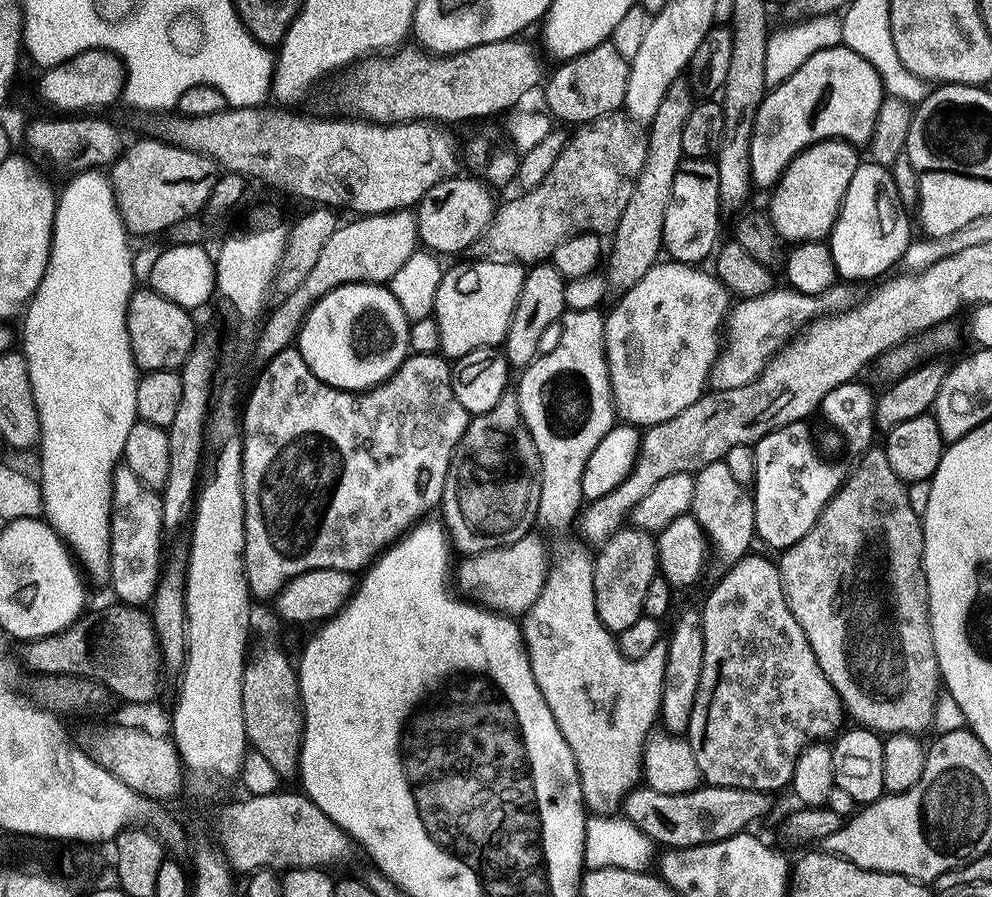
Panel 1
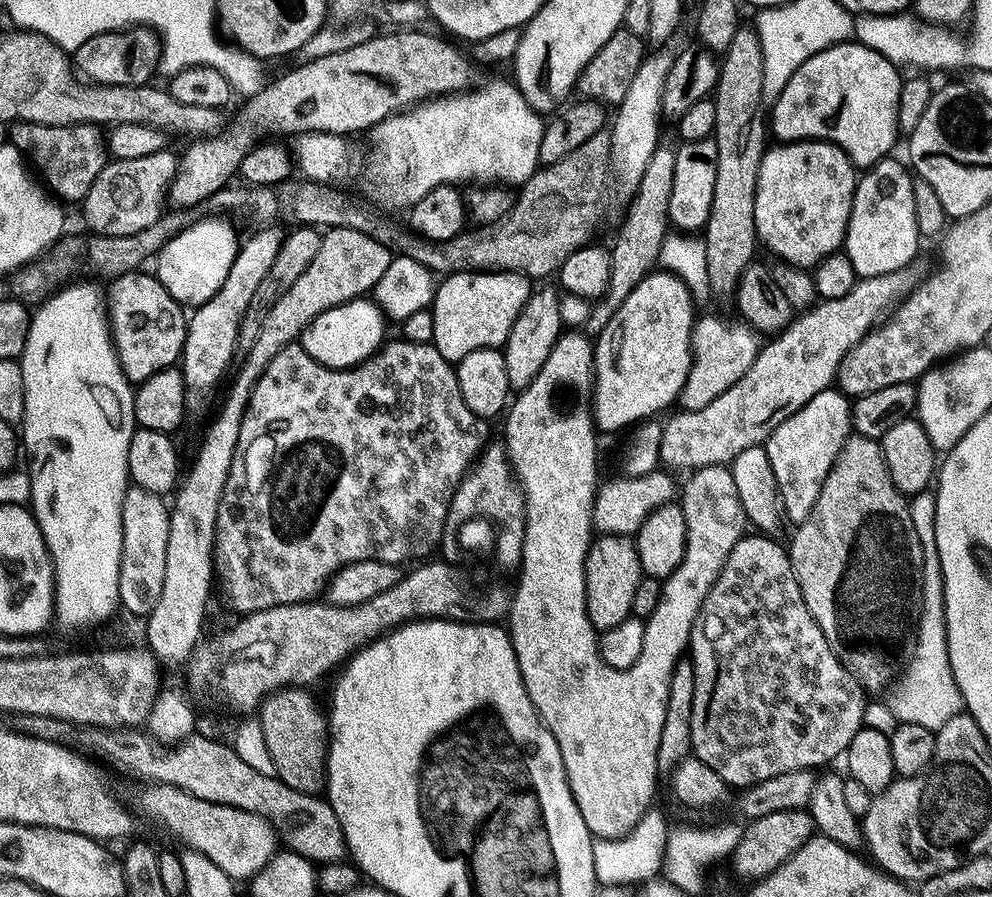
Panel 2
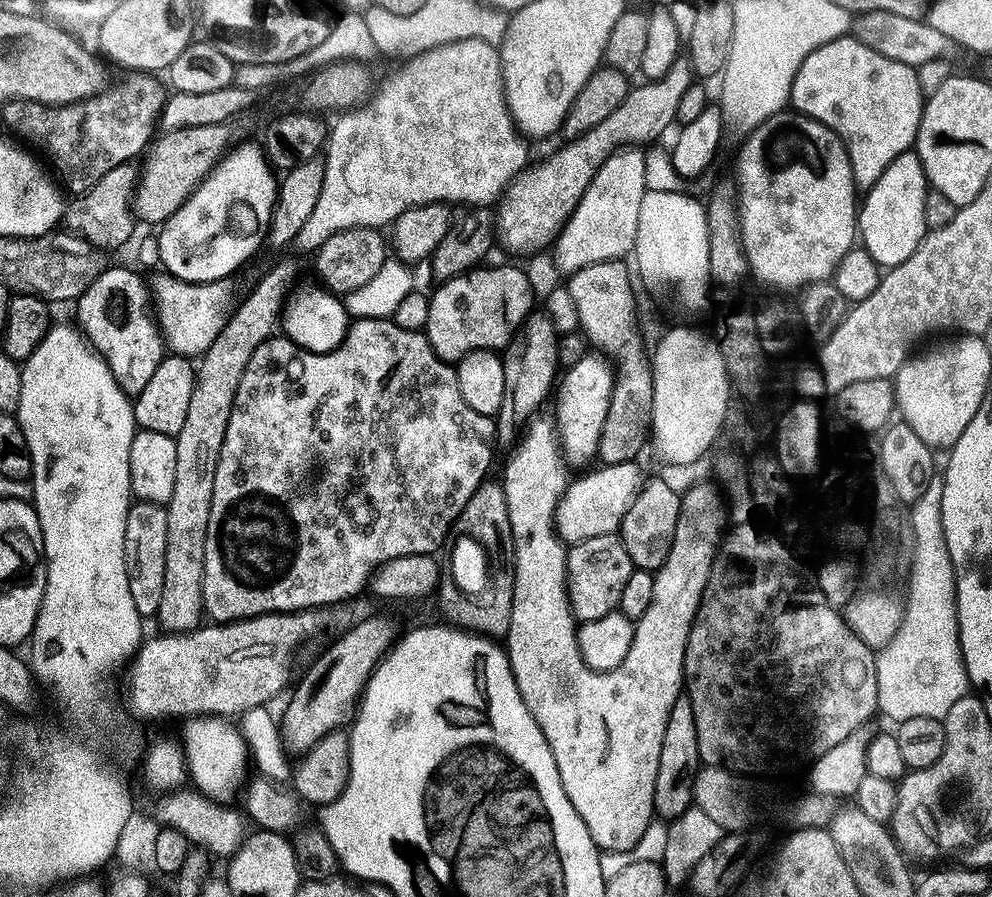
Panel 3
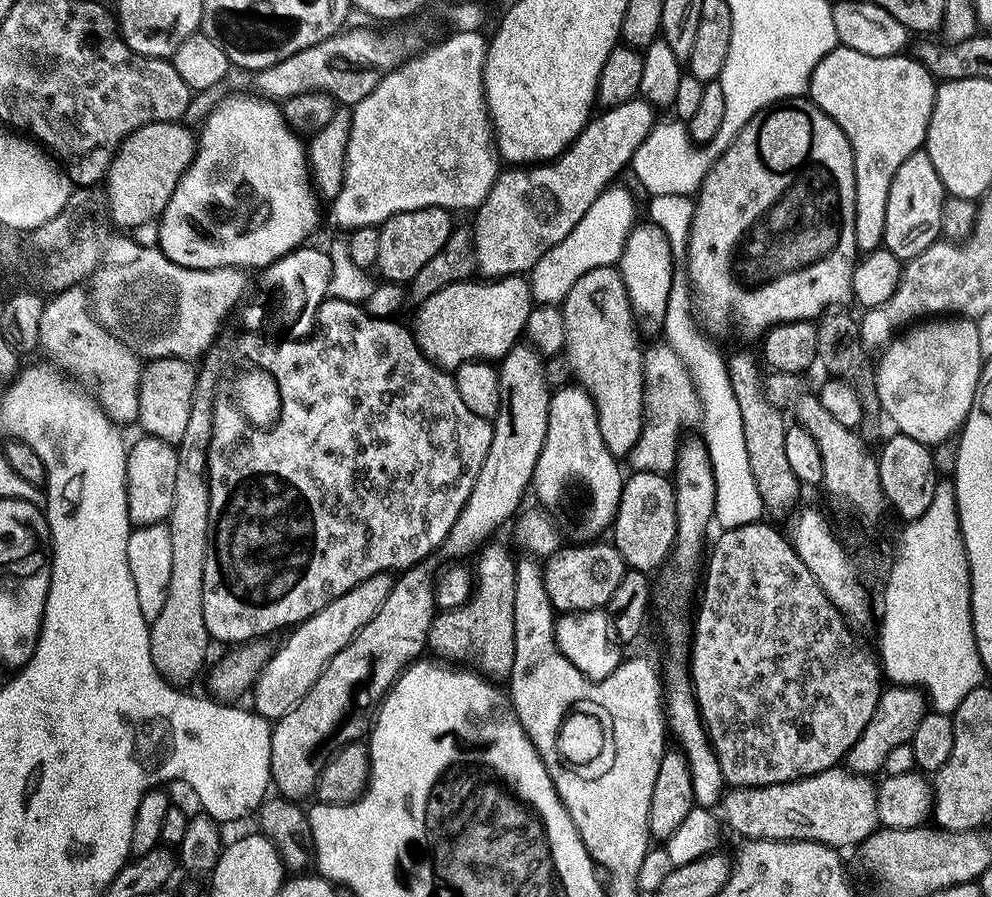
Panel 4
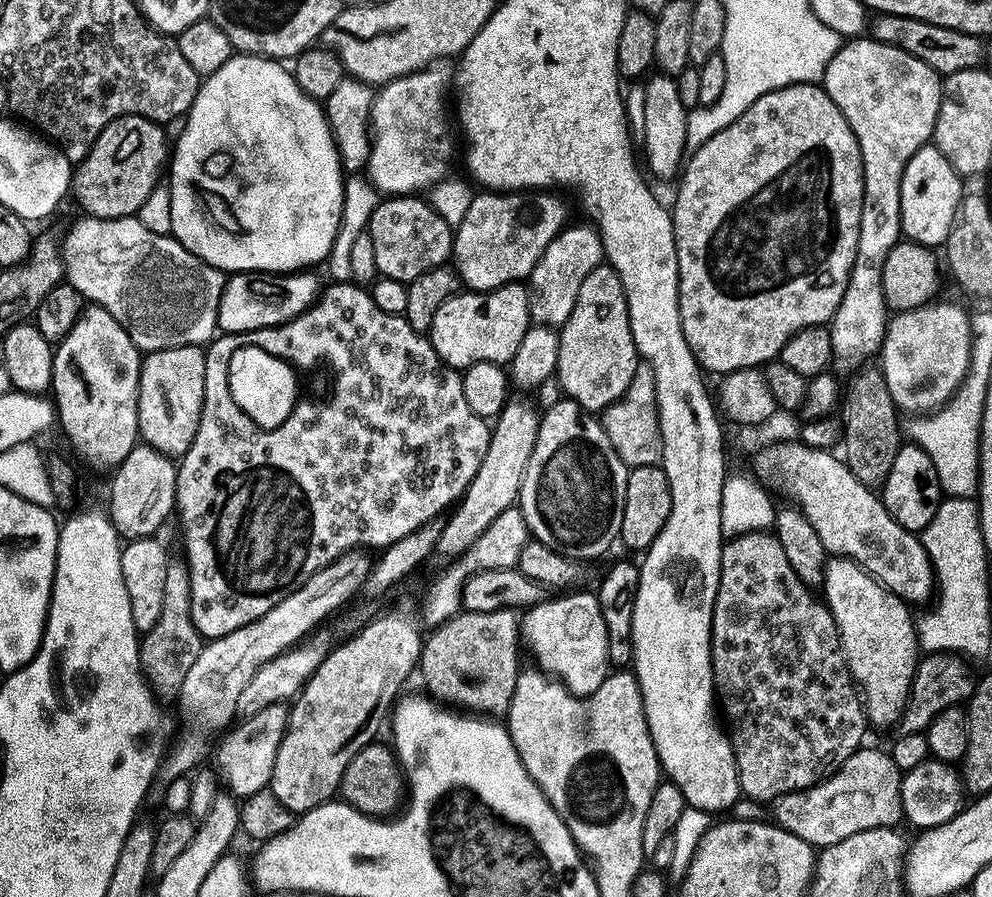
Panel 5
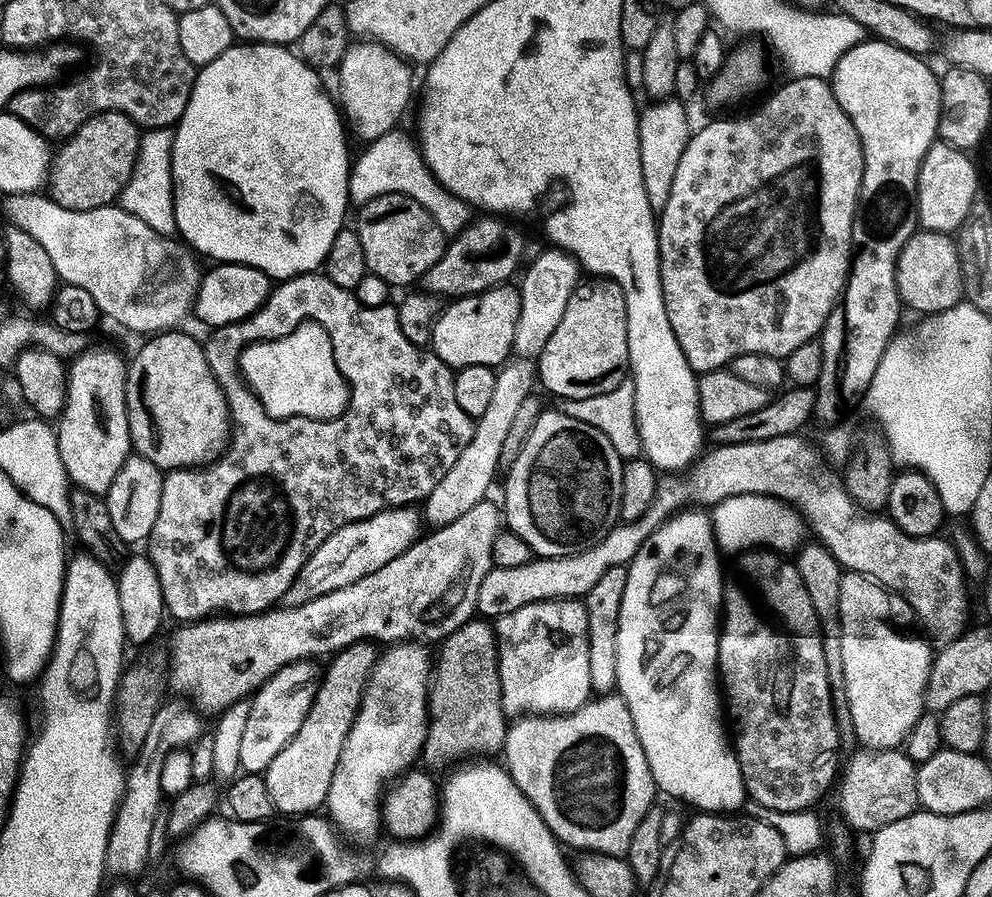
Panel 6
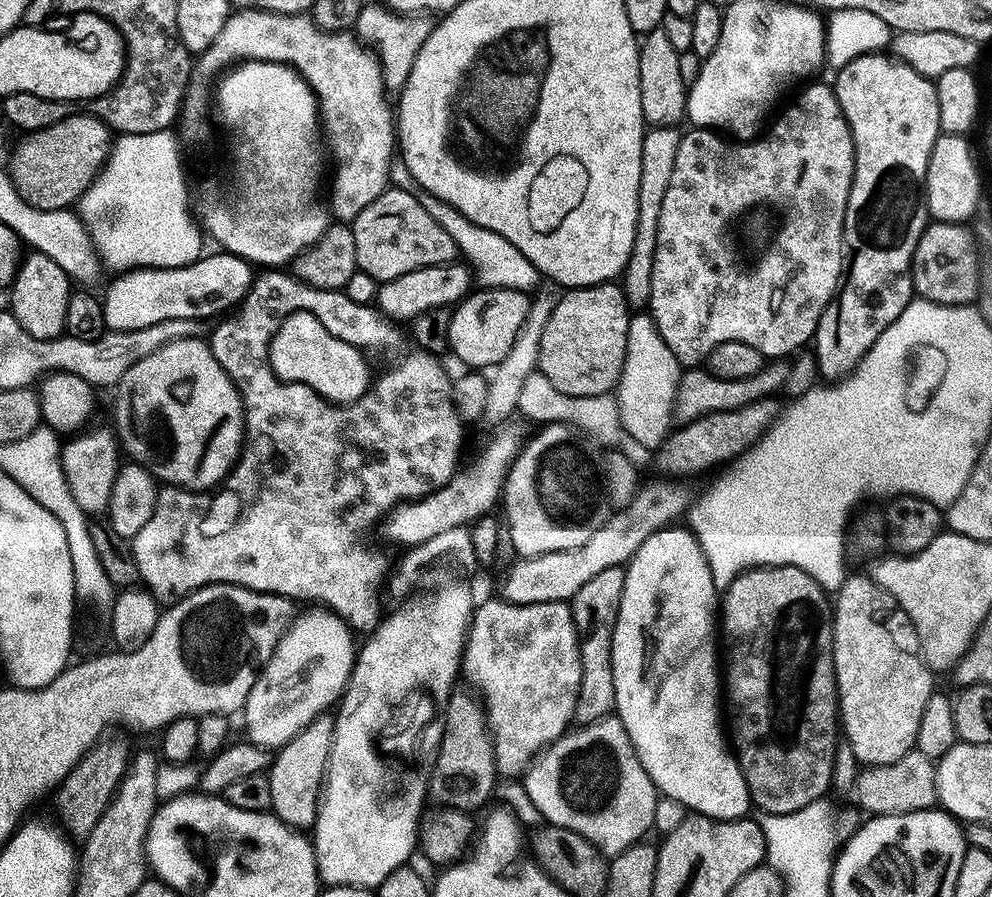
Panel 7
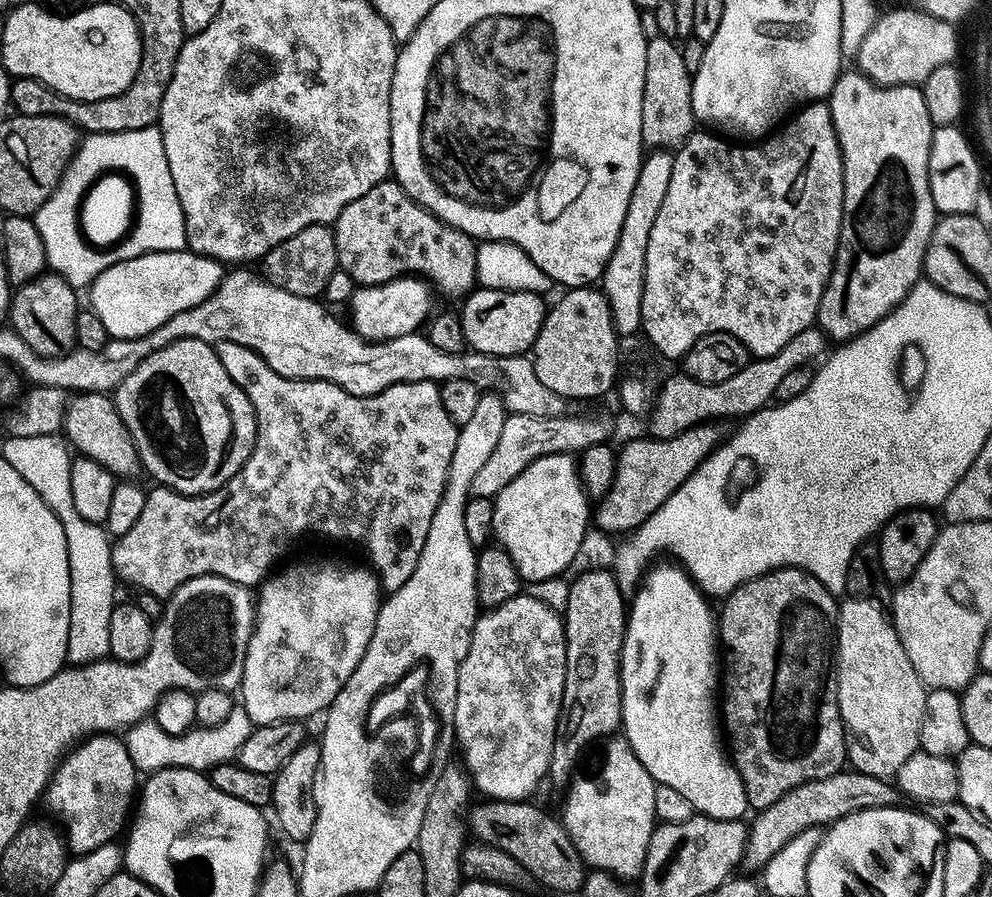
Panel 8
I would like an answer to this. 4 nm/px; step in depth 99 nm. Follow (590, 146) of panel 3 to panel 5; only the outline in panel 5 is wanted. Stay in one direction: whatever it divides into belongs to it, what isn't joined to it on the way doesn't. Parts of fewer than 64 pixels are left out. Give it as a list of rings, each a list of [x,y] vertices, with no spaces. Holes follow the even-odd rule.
[[[552,190],[477,191],[452,238],[451,259],[463,287],[489,292],[504,284],[527,281],[546,246],[566,227],[568,208],[560,196]]]

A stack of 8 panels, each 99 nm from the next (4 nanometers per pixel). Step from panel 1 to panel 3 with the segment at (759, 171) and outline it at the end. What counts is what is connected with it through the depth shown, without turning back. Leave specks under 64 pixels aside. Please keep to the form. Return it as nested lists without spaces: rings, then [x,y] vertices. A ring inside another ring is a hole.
[[[849,34],[818,46],[804,59],[792,83],[790,104],[795,111],[834,130],[848,152],[857,189],[869,190],[882,178],[882,172],[890,166],[890,162],[894,162],[894,158],[898,158],[898,154],[909,151],[915,145],[925,99],[915,67],[886,58]]]

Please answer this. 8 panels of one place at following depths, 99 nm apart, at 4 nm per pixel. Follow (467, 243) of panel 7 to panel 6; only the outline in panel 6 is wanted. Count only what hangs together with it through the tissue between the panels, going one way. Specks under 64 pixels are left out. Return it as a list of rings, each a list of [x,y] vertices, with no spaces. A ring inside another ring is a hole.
[[[399,127],[392,128],[378,139],[371,141],[365,147],[368,149],[357,160],[355,157],[348,173],[349,201],[353,205],[362,206],[382,194],[391,192],[406,194],[414,198],[414,202],[418,202],[418,206],[422,206],[426,214],[434,218],[434,222],[438,222],[445,237],[457,236],[468,227],[473,219],[473,209],[462,198],[458,198],[458,194],[446,190],[446,186],[438,182],[438,178],[434,178],[434,174],[428,169],[423,156],[420,155],[420,149],[413,137],[411,140],[406,133],[400,131]]]

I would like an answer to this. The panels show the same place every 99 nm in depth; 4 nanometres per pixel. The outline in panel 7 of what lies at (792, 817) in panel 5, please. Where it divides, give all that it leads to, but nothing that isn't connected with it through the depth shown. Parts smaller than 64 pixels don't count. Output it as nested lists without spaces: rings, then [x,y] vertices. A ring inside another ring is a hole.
[[[915,750],[888,765],[865,767],[856,778],[854,797],[872,816],[893,816],[922,812],[937,803],[936,764]]]

